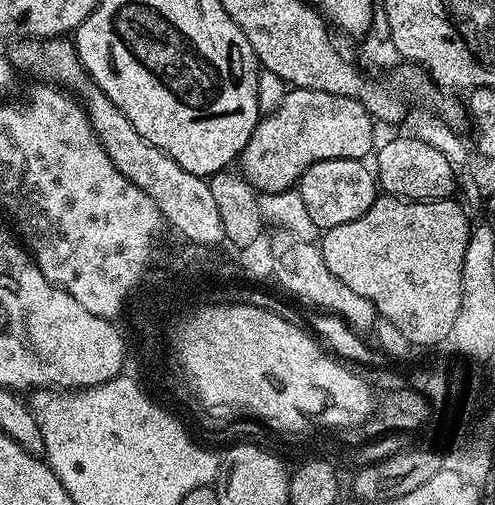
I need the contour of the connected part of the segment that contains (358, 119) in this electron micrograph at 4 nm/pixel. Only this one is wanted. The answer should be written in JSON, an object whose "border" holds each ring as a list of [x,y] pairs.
{"border":[[[291,88],[282,102],[275,109],[267,112],[252,131],[252,139],[248,139],[240,158],[240,172],[255,189],[262,193],[284,192],[297,186],[304,171],[308,171],[312,163],[320,163],[324,159],[361,161],[369,158],[369,153],[371,156],[376,149],[374,124],[376,121],[370,110],[355,97],[328,95],[328,91]]]}

